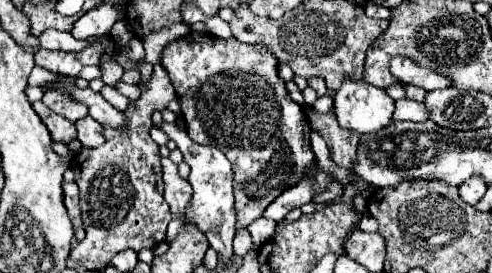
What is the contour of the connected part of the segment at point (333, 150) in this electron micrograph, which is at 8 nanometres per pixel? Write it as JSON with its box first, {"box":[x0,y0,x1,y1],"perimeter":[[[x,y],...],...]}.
{"box":[308,110,360,170],"perimeter":[[[310,110],[308,120],[310,120],[310,126],[314,126],[324,136],[324,140],[328,142],[330,158],[334,160],[334,164],[340,166],[340,168],[352,170],[356,160],[358,160],[358,142],[360,142],[360,136],[356,132],[344,130],[338,124],[334,114],[322,116],[322,114]]]}

